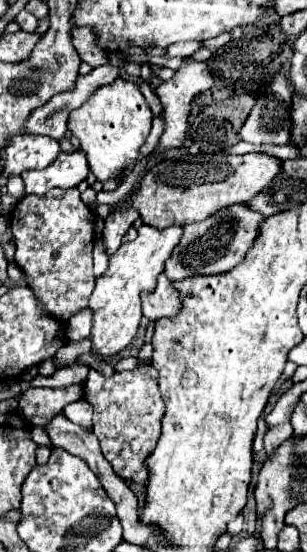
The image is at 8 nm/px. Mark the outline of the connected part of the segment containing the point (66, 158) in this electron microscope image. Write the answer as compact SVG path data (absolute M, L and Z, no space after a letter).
M76 149L72 153L60 153L56 161L44 169L30 169L22 173L26 195L44 195L54 187L70 189L78 187L90 175L86 153Z

